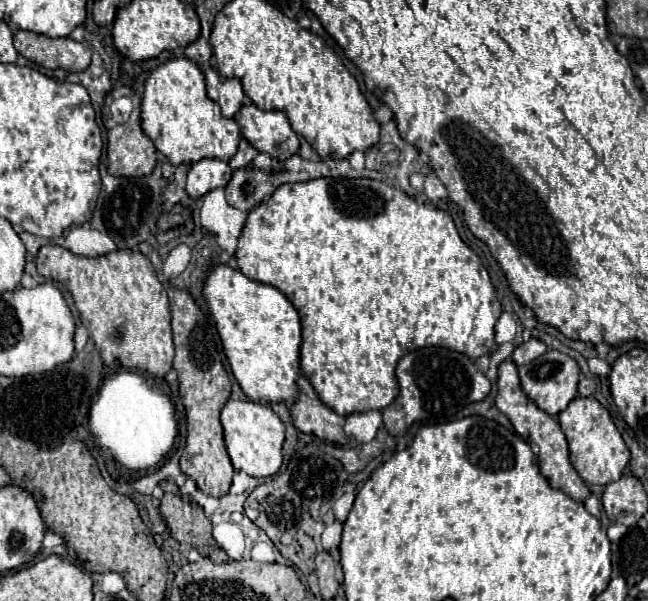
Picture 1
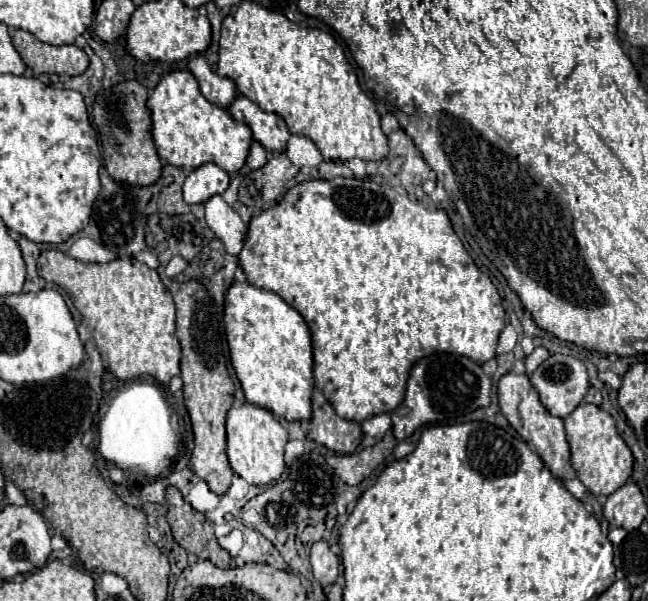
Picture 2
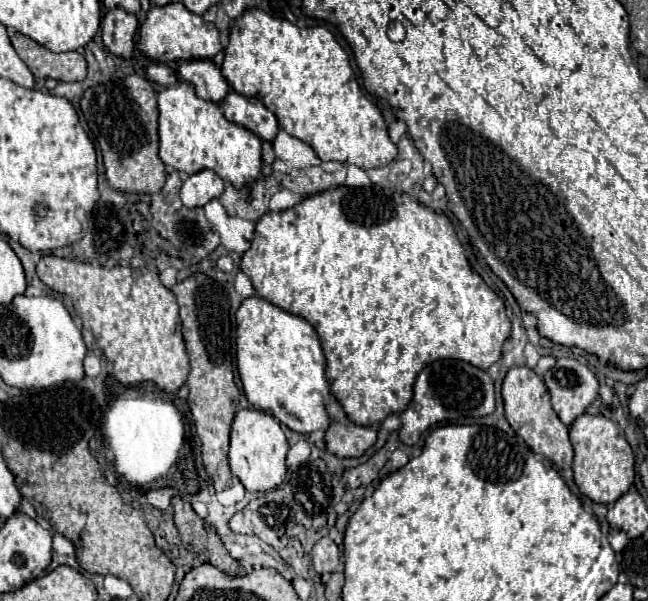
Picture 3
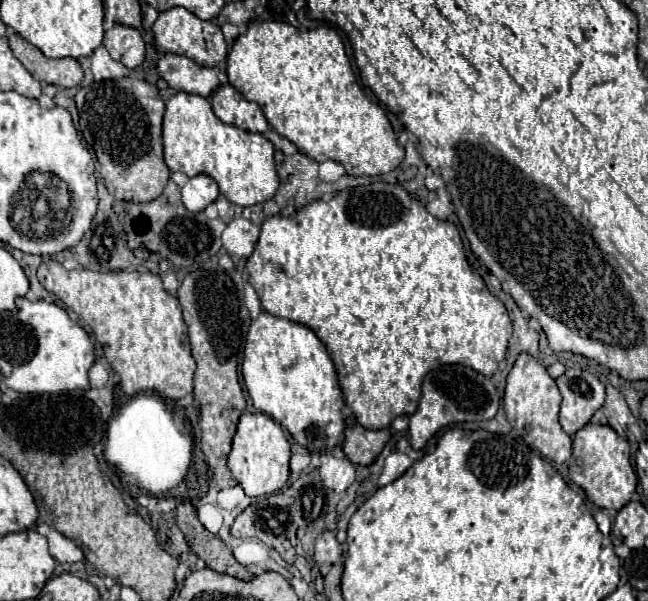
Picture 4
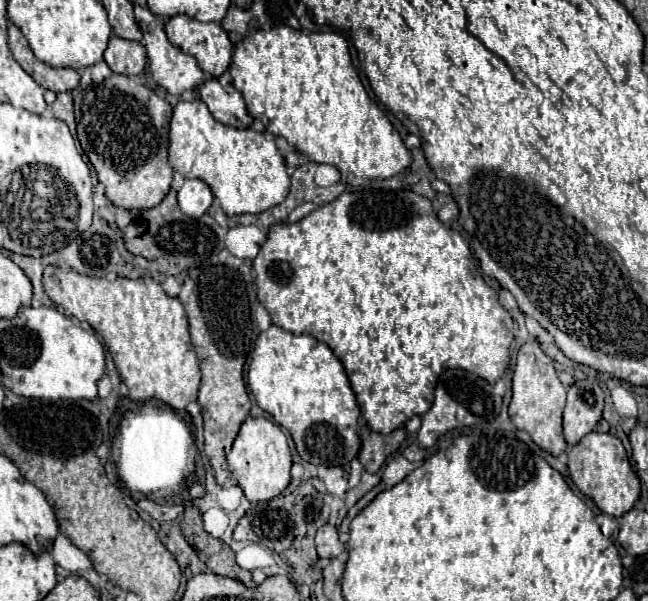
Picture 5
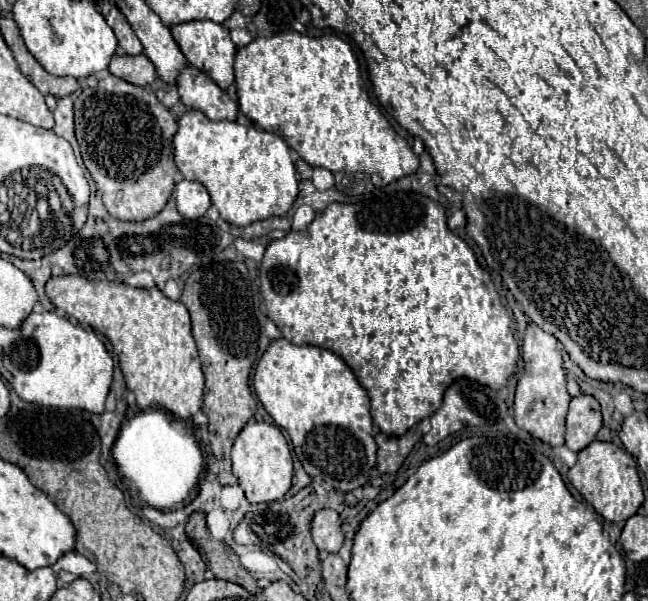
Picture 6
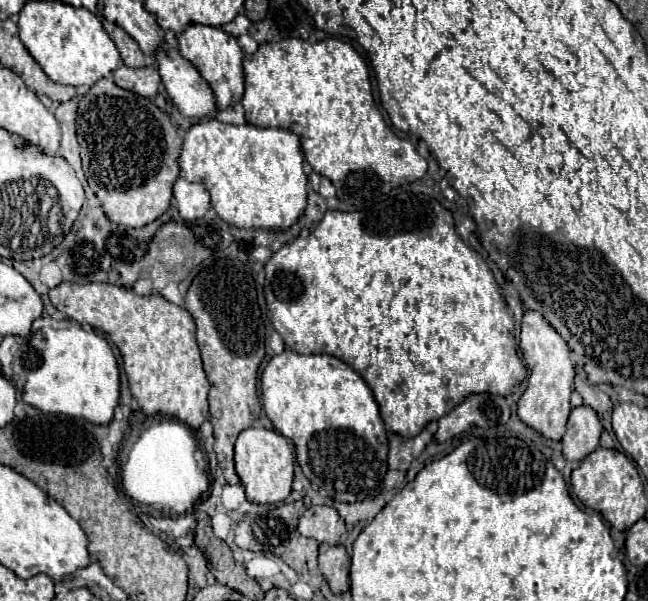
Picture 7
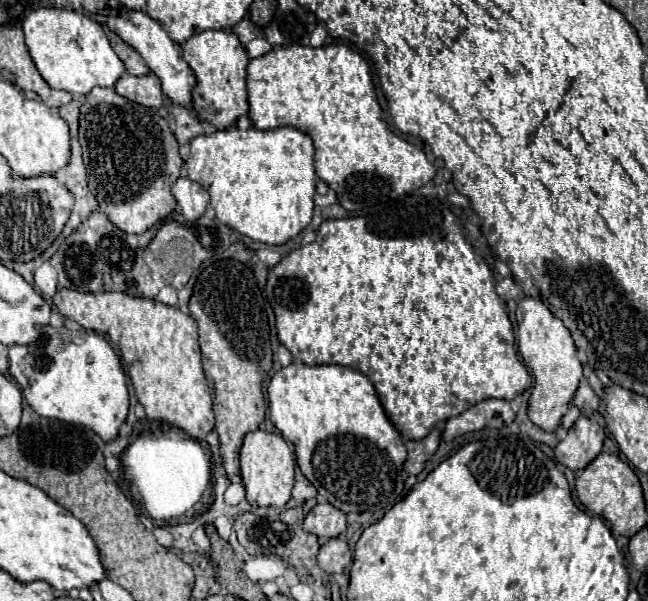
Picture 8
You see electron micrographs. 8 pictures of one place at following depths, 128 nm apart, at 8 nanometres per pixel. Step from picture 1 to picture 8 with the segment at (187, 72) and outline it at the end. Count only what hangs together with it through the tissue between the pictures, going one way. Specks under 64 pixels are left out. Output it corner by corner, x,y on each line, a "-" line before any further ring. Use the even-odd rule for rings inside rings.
296,128
276,130
216,130
210,136
198,136
190,142
188,178
204,186
216,218
252,238
270,246
286,244
296,238
312,220
316,196
314,144
306,132

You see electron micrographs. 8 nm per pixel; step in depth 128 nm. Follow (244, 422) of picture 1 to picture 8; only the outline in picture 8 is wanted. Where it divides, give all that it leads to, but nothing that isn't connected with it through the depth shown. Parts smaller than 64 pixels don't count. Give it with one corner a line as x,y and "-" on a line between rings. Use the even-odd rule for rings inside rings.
264,430
248,432
240,450
240,474
246,486
246,498
252,506
284,506
294,488
296,456
280,434

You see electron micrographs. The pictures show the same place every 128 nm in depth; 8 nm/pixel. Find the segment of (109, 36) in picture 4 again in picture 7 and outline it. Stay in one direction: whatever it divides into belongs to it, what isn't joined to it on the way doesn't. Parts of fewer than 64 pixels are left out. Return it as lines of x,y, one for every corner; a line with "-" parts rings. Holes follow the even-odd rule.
118,66
116,72
112,72
112,76
114,76
114,82
110,78
98,80
88,90
88,94
80,98
80,104
78,104
76,126
78,126
82,168
90,188
102,202
102,210
106,218
112,220
114,224
122,224
128,228
142,228
154,222
156,218
160,218
170,208
172,184
176,182
180,172
178,158
182,152
182,136
178,128
172,126
172,120
168,118
168,114
162,112
152,102
160,90
160,74
154,66
146,66
146,68

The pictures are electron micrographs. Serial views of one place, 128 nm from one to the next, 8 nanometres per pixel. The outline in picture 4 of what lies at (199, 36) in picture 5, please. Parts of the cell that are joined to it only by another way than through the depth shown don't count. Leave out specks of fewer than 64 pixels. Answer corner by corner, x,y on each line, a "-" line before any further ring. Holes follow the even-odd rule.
170,8
166,12
160,12
158,20
152,26
152,32
154,32
154,40
156,40
158,50
188,56
206,68
218,66
228,56
228,46
226,46
226,40
222,36
220,26
214,22
204,22
184,8

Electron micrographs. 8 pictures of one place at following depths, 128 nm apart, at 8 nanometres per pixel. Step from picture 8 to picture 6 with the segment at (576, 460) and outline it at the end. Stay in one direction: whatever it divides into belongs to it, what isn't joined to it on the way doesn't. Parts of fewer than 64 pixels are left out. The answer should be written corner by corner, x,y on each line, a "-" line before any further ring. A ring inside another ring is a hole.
586,394
572,398
566,418
566,446
572,452
584,450
596,438
600,428
602,428
602,414
596,398

